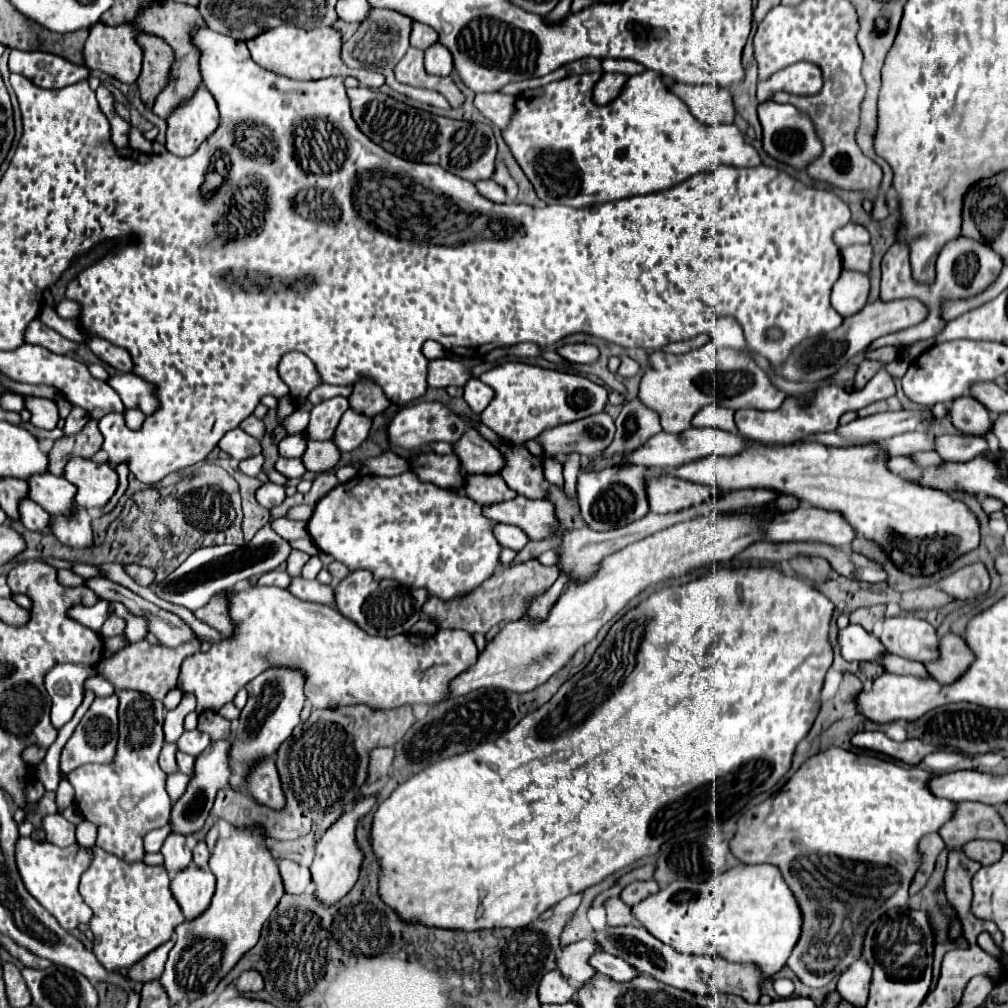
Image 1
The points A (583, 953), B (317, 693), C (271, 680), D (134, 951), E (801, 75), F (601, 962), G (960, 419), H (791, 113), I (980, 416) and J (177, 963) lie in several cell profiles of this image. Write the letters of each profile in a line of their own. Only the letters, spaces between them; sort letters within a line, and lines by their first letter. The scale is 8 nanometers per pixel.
A
B
C
D
E
F
G I
H
J

